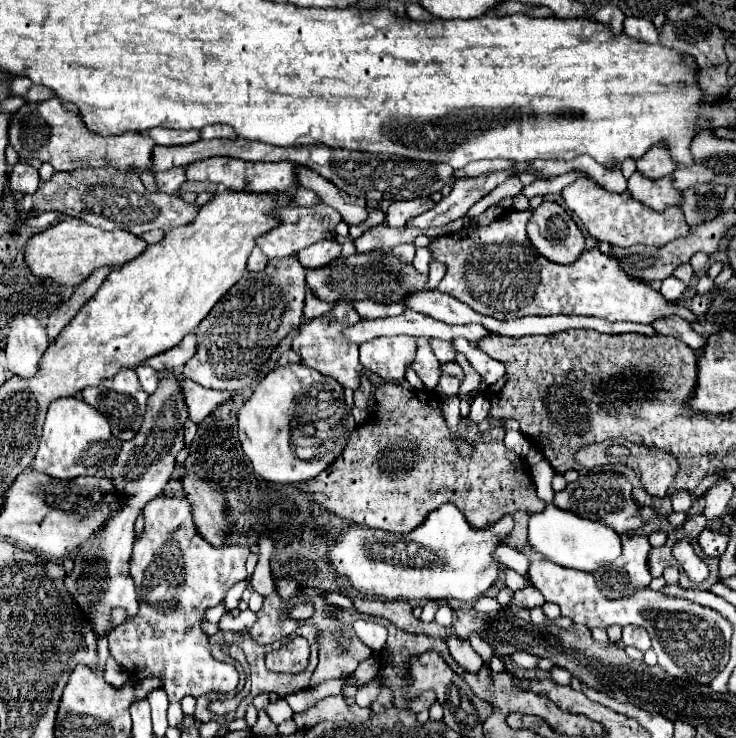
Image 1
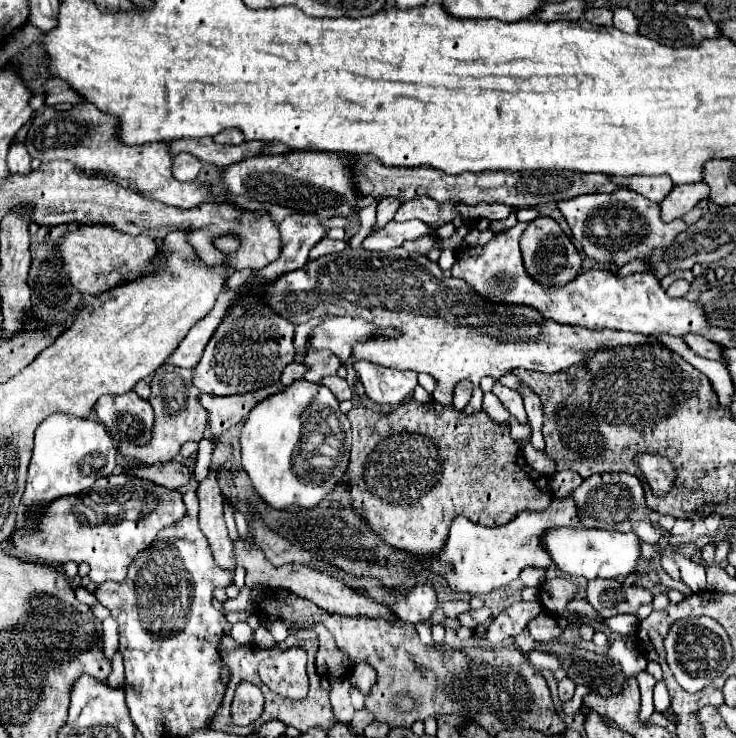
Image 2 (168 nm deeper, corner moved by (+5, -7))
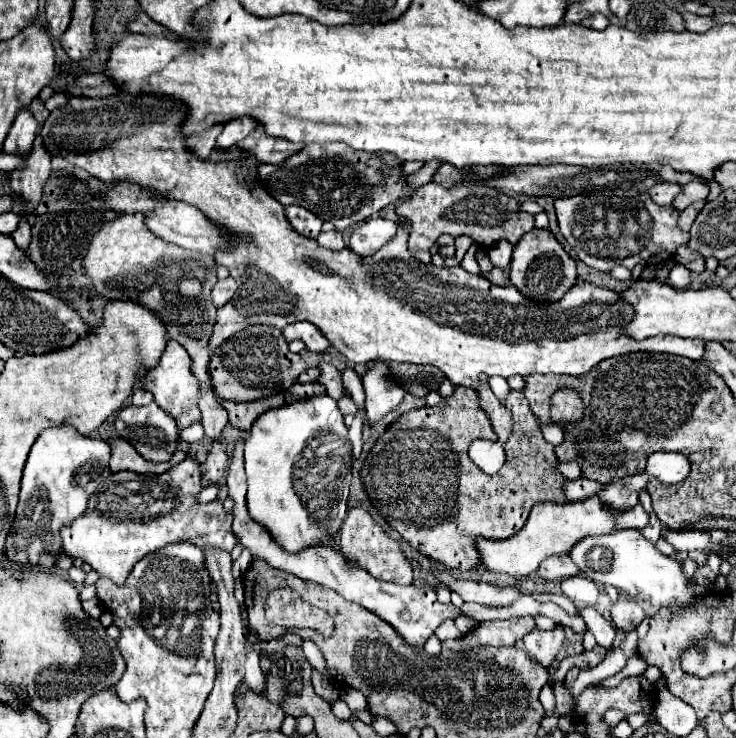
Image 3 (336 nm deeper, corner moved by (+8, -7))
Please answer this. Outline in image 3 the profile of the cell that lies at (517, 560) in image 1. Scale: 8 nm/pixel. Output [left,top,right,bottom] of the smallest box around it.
[538,555,580,581]

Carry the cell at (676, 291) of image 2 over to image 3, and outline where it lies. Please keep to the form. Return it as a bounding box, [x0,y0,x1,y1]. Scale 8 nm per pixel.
[668,263,692,289]

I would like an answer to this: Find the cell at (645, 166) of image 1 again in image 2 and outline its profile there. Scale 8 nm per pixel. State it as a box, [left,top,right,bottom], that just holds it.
[611,175,673,203]

